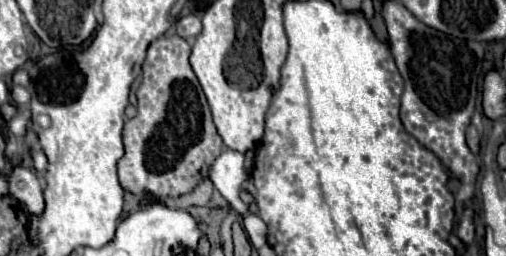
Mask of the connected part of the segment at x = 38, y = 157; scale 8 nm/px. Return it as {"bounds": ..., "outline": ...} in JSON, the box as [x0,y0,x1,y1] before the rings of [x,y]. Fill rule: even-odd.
{"bounds":[29,148,47,174],"outline":[[[31,148],[29,154],[31,154],[31,158],[33,158],[33,166],[35,166],[35,170],[37,170],[39,174],[43,174],[45,168],[47,168],[47,156],[45,156],[41,150],[37,150],[37,148]]]}

